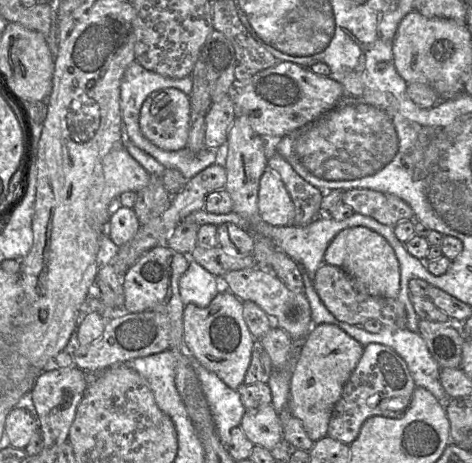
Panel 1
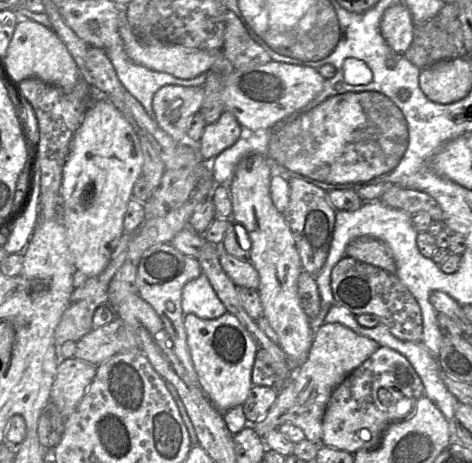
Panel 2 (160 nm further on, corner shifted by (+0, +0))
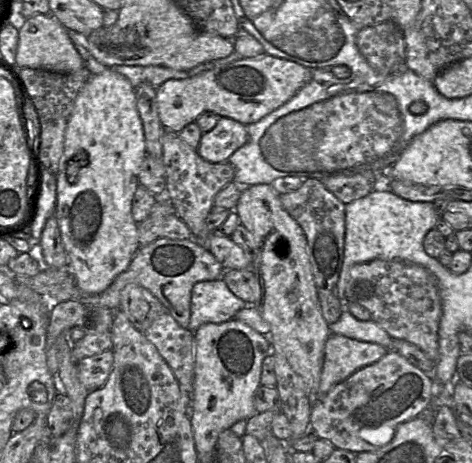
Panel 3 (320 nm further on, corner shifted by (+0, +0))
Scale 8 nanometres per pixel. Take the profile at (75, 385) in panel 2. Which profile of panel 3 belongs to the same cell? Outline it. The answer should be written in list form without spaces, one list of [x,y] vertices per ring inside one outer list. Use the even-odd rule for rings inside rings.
[[[112,349],[79,360],[76,367],[80,382],[89,392],[99,389],[106,383],[113,367]]]

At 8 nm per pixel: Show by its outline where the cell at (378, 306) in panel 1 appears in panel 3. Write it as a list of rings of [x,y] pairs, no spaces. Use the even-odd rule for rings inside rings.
[[[381,259],[358,263],[350,270],[342,301],[364,307],[370,312],[371,320],[391,338],[416,345],[429,359],[437,362],[442,300],[436,277],[425,267]]]

